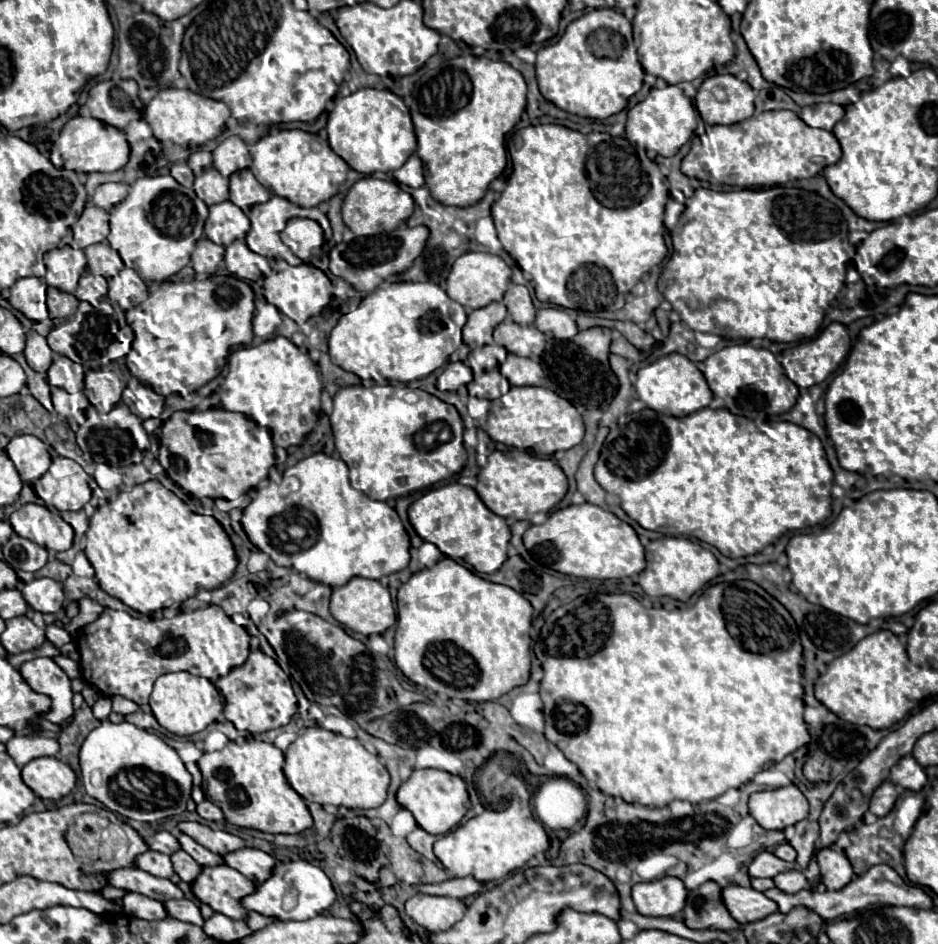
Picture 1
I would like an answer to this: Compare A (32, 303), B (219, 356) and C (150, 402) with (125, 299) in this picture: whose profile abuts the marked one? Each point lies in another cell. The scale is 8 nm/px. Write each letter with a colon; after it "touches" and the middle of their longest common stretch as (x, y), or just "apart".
A: apart
B: touches (139, 304)
C: apart

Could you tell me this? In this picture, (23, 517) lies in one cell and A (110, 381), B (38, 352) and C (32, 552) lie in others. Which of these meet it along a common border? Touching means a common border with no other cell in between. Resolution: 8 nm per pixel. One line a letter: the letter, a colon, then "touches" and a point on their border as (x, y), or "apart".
A: apart
B: apart
C: touches (31, 540)

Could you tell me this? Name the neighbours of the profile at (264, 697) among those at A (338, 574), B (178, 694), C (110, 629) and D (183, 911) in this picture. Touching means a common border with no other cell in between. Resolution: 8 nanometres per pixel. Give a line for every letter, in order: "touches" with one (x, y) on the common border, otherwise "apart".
A: apart
B: touches (222, 698)
C: touches (240, 664)
D: apart

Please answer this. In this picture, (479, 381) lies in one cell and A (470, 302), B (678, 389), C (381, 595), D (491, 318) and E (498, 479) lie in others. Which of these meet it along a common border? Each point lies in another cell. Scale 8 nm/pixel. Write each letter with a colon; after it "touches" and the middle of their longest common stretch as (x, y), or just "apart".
A: apart
B: apart
C: apart
D: apart
E: apart

